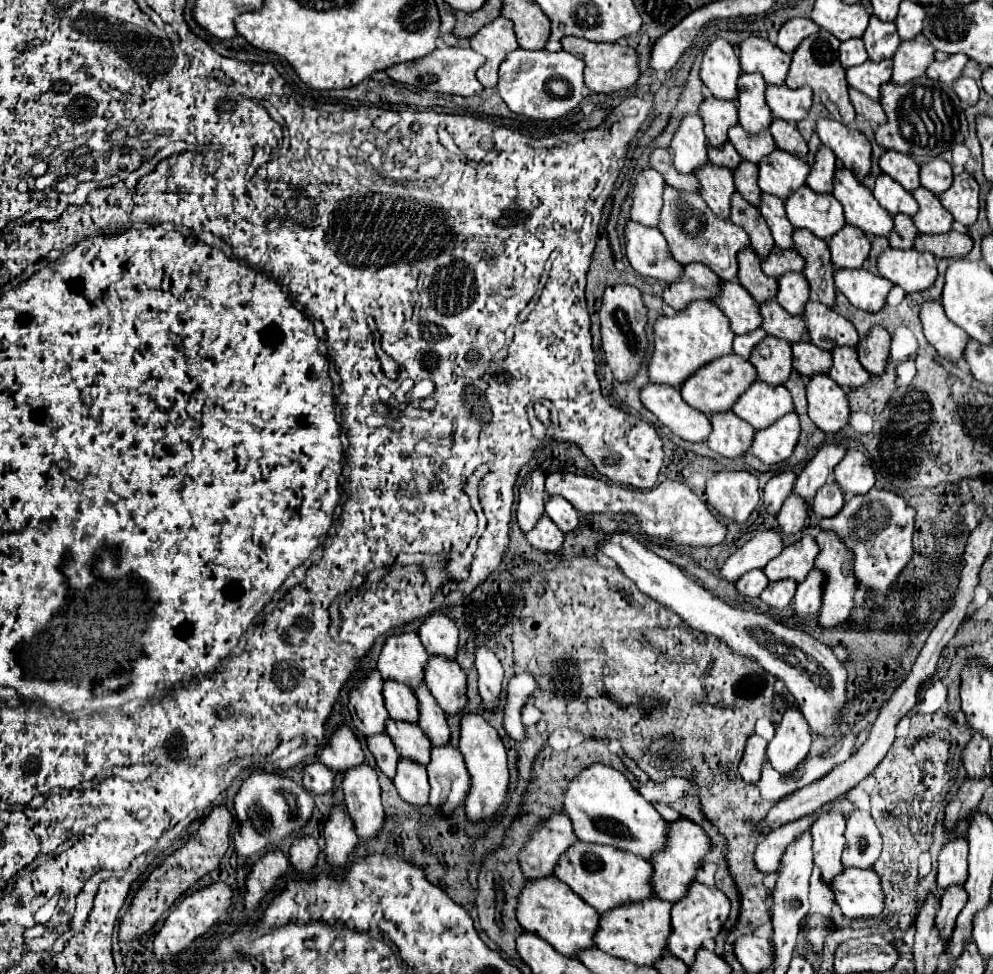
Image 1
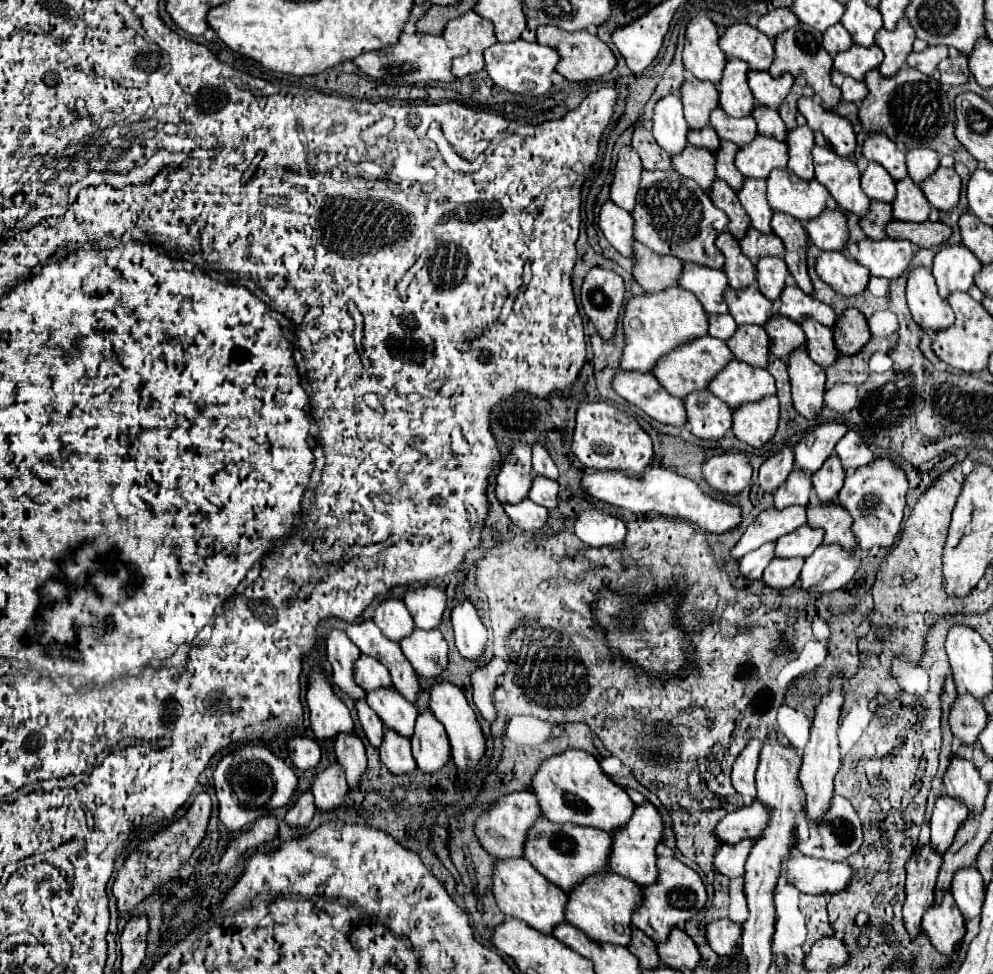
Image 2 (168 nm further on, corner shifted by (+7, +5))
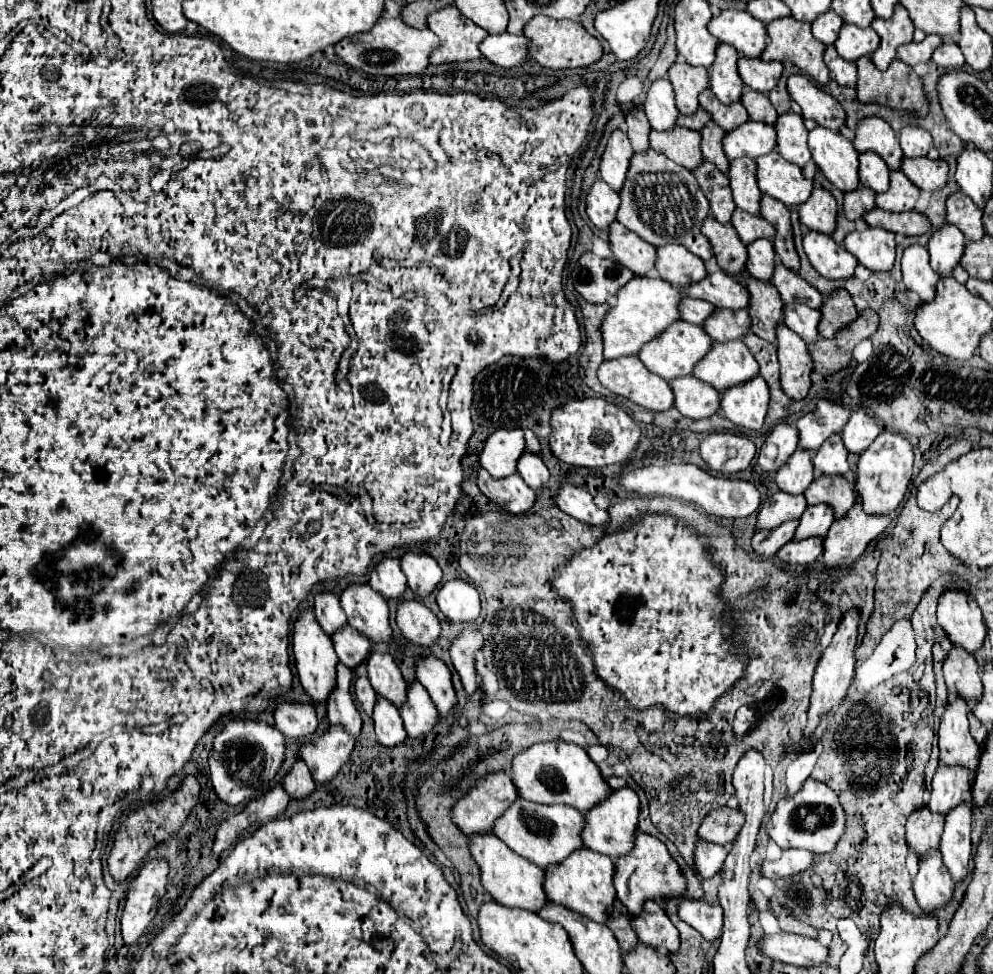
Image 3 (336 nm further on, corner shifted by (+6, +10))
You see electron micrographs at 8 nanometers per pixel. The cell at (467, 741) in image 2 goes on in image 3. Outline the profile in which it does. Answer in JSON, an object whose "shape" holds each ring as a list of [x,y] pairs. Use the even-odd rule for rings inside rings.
{"shape":[[[433,655],[423,657],[417,661],[417,681],[431,695],[439,715],[447,719],[457,705],[457,693],[451,681],[451,669]]]}

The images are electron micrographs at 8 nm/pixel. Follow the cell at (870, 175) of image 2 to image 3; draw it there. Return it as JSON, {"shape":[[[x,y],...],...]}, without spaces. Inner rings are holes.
{"shape":[[[875,153],[859,155],[859,181],[863,187],[873,189],[875,193],[883,193],[889,189],[889,169],[881,157]]]}

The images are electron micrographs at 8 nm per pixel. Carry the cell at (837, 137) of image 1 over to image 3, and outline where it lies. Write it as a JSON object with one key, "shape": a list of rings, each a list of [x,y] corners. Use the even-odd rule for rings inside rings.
{"shape":[[[791,75],[787,81],[791,99],[803,109],[805,119],[813,119],[817,125],[835,133],[845,125],[845,109],[829,93],[813,85],[805,75]]]}

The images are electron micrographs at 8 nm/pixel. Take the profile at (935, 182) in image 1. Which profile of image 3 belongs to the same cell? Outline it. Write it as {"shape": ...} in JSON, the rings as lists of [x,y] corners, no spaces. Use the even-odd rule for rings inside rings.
{"shape":[[[905,127],[899,133],[899,141],[901,141],[901,149],[905,153],[905,157],[925,157],[933,145],[931,135],[921,129],[921,127]]]}

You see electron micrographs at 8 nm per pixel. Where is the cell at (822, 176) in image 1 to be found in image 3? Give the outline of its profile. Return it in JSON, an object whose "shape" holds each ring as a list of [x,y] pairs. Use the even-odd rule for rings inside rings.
{"shape":[[[793,111],[779,115],[775,129],[779,155],[789,163],[805,167],[811,161],[811,153],[807,149],[807,129],[803,125],[803,117]]]}

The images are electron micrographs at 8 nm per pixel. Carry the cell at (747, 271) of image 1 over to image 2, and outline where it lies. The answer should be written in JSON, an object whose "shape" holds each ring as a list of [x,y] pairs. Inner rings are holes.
{"shape":[[[722,232],[714,244],[724,254],[724,274],[730,288],[746,288],[756,282],[756,266],[742,254],[738,242],[728,232]]]}

